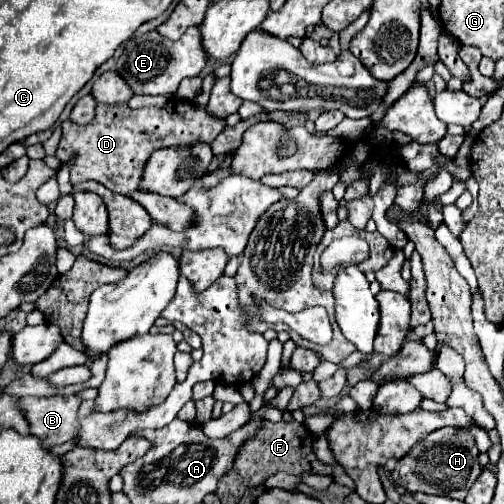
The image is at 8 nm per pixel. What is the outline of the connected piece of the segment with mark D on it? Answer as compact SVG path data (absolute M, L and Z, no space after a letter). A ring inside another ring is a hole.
M170 100L164 108L140 108L132 110L126 104L120 106L96 106L96 116L90 124L80 126L70 120L62 122L64 132L58 144L56 156L62 166L70 160L74 162L70 168L70 182L86 182L96 180L104 184L108 190L118 194L132 194L138 186L140 170L148 156L158 148L168 146L194 146L198 142L210 144L226 126L226 122L214 122L208 118L204 108L196 108L192 102Z

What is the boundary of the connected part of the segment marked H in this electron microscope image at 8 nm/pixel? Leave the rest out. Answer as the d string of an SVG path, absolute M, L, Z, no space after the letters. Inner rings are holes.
M440 428L430 432L424 440L420 440L412 450L398 460L398 466L392 472L396 484L404 486L408 492L424 492L424 494L438 494L450 496L456 500L464 500L472 484L482 472L478 462L478 446L474 436L468 430L460 428Z

